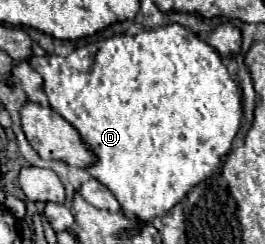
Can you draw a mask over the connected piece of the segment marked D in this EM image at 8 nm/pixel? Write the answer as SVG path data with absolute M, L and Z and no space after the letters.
M164 25L164 27L154 27L154 29L146 29L138 35L112 35L108 39L100 39L94 43L88 43L84 47L74 49L68 57L58 57L58 55L44 55L44 57L32 57L30 63L34 65L34 69L44 77L44 93L50 99L52 109L62 115L70 125L74 125L78 129L78 133L82 135L84 143L94 151L94 155L98 157L98 161L94 165L90 165L86 171L96 177L100 183L104 183L120 201L122 211L126 215L134 215L140 219L140 225L144 223L152 223L154 217L162 217L164 213L168 213L178 201L184 199L184 195L198 185L200 181L208 179L212 173L216 173L222 167L220 155L228 153L232 149L234 137L240 131L240 121L242 121L242 91L240 87L234 83L234 79L228 75L226 65L222 63L220 53L216 53L216 49L212 49L206 41L198 39L196 33L192 33L190 29L182 27L182 25Z

